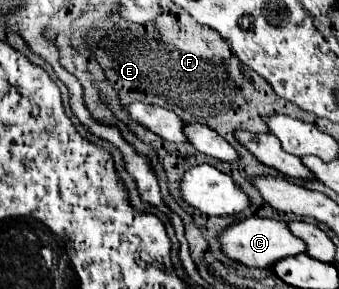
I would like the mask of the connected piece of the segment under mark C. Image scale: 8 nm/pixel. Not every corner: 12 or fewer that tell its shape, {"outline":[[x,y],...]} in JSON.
{"outline":[[249,216],[217,236],[227,258],[269,268],[305,250],[285,222]]}

